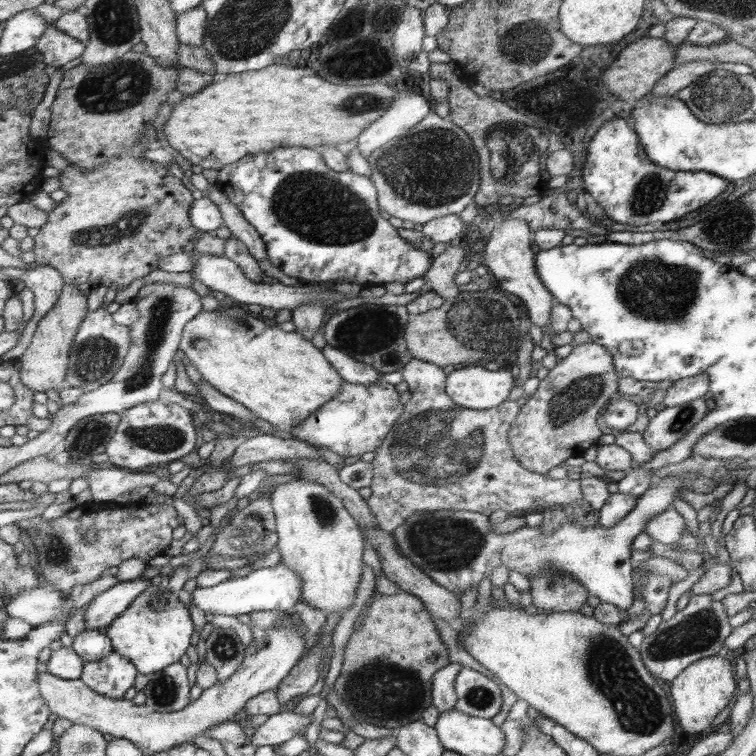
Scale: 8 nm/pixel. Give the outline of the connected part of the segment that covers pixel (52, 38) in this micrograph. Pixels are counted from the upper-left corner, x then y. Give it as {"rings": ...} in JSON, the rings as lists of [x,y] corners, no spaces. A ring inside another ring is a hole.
{"rings":[[[54,23],[46,24],[46,30],[35,45],[35,50],[42,54],[46,66],[56,68],[67,67],[73,62],[80,61],[86,49],[86,44],[68,36],[58,29]]]}

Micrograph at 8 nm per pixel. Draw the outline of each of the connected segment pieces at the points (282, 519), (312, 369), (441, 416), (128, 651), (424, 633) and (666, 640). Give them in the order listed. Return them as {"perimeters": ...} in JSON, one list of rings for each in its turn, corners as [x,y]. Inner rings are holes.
{"perimeters":[[[[294,480],[287,484],[280,484],[274,492],[270,494],[269,500],[272,502],[273,514],[277,523],[278,543],[280,549],[280,563],[284,563],[298,571],[302,577],[302,595],[300,600],[318,608],[328,614],[340,613],[343,616],[352,605],[356,586],[360,582],[362,574],[362,533],[358,530],[355,518],[350,516],[350,511],[343,504],[339,497],[326,489],[322,484],[307,482],[306,480]]],[[[223,300],[221,310],[202,310],[185,324],[179,348],[208,384],[283,431],[304,423],[304,419],[310,418],[324,403],[331,402],[345,386],[339,371],[323,350],[312,345],[311,340],[304,340],[296,330],[285,332],[279,326],[272,328],[264,320],[254,318],[254,314],[250,316],[246,310],[242,310],[242,305],[226,300]]],[[[413,358],[406,367],[402,368],[401,373],[402,380],[408,383],[408,391],[411,394],[411,398],[404,404],[403,415],[396,420],[395,426],[388,432],[386,438],[383,440],[382,446],[375,451],[376,457],[372,461],[372,465],[374,466],[373,480],[369,487],[372,489],[372,496],[368,498],[367,504],[368,507],[373,510],[373,514],[377,517],[377,522],[380,528],[392,533],[396,531],[396,528],[404,525],[405,521],[409,517],[412,517],[412,514],[418,512],[456,510],[482,513],[483,516],[489,518],[490,514],[496,510],[504,510],[510,515],[540,513],[543,508],[536,507],[538,505],[542,505],[544,508],[550,508],[552,504],[562,506],[578,503],[580,501],[580,498],[582,498],[582,490],[580,490],[581,483],[578,482],[578,480],[569,480],[567,477],[562,478],[562,480],[552,480],[542,473],[531,472],[530,469],[524,467],[523,464],[520,464],[520,461],[516,458],[514,450],[511,448],[512,444],[510,442],[509,432],[512,426],[514,426],[515,420],[518,418],[521,410],[517,401],[508,400],[507,403],[502,403],[498,407],[491,408],[490,411],[470,410],[469,408],[456,405],[455,401],[451,399],[450,394],[444,392],[446,374],[442,372],[442,367],[440,365],[430,364],[428,361]]],[[[148,586],[136,599],[129,603],[128,609],[122,611],[103,630],[110,638],[113,651],[131,660],[132,664],[142,674],[152,674],[164,670],[180,660],[180,656],[186,654],[190,646],[190,638],[194,634],[194,624],[190,618],[190,612],[184,602],[176,598],[176,594],[163,589],[157,590],[156,586]],[[158,591],[162,598],[168,599],[168,604],[162,610],[156,610],[152,604],[152,597]]],[[[408,592],[375,596],[369,602],[362,623],[353,628],[344,646],[342,669],[335,681],[336,690],[356,720],[397,730],[405,724],[420,720],[424,710],[431,705],[432,677],[436,671],[448,665],[449,656],[430,616],[423,602]]],[[[693,594],[684,610],[660,623],[655,632],[644,637],[638,648],[644,663],[666,686],[693,662],[724,651],[726,637],[731,631],[728,618],[721,601],[713,600],[710,595]]]]}

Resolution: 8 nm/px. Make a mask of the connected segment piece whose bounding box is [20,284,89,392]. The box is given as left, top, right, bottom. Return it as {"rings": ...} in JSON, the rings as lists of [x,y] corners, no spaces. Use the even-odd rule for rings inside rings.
{"rings":[[[67,284],[62,287],[62,292],[56,305],[42,317],[32,340],[20,357],[20,372],[23,383],[35,392],[46,392],[50,388],[60,390],[67,382],[67,374],[71,362],[72,343],[82,326],[82,320],[88,314],[86,296],[78,289],[77,284]]]}

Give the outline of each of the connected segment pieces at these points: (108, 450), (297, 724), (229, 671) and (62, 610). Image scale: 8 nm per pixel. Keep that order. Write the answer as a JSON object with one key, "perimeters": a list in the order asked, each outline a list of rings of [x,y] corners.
{"perimeters":[[[[156,400],[126,409],[124,417],[120,417],[114,436],[105,447],[105,453],[108,454],[109,464],[132,471],[142,470],[148,466],[169,465],[174,461],[180,461],[182,456],[190,454],[194,448],[196,448],[196,426],[192,424],[190,410],[182,408],[174,402]]],[[[280,711],[270,715],[268,720],[254,730],[251,744],[254,746],[280,746],[300,735],[303,727],[308,727],[313,716],[300,716],[294,711]]],[[[232,628],[214,629],[206,640],[205,661],[216,669],[218,683],[226,682],[240,668],[246,645]]],[[[49,585],[27,590],[18,596],[12,596],[2,609],[12,618],[19,618],[33,627],[50,621],[65,622],[71,609],[68,597],[62,597]]]]}

